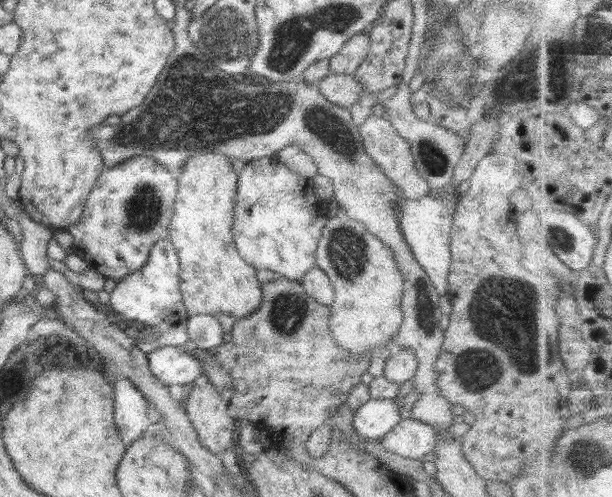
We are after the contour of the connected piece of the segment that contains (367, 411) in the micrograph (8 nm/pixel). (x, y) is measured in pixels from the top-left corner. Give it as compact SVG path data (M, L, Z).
M370 398L352 412L355 433L369 441L381 439L402 420L398 404L394 398Z

